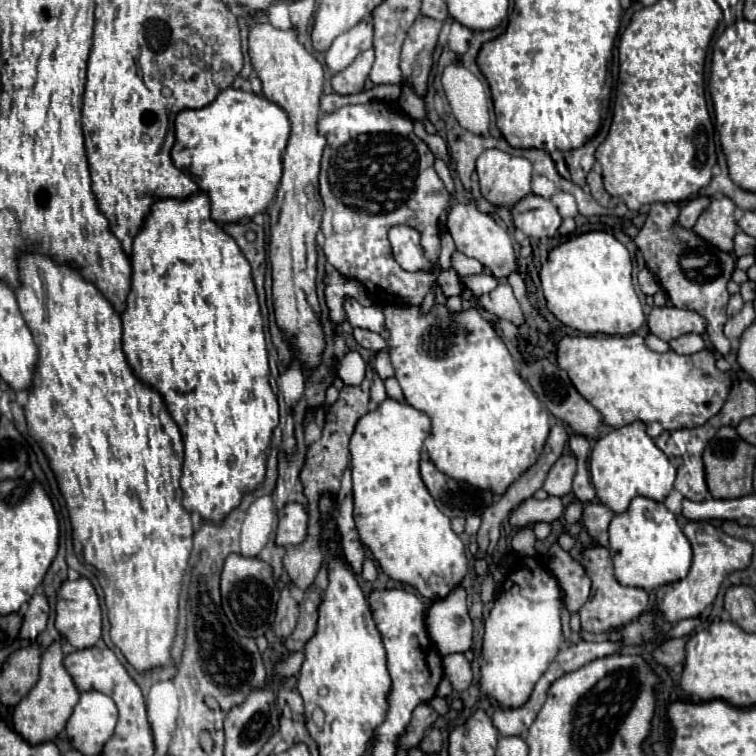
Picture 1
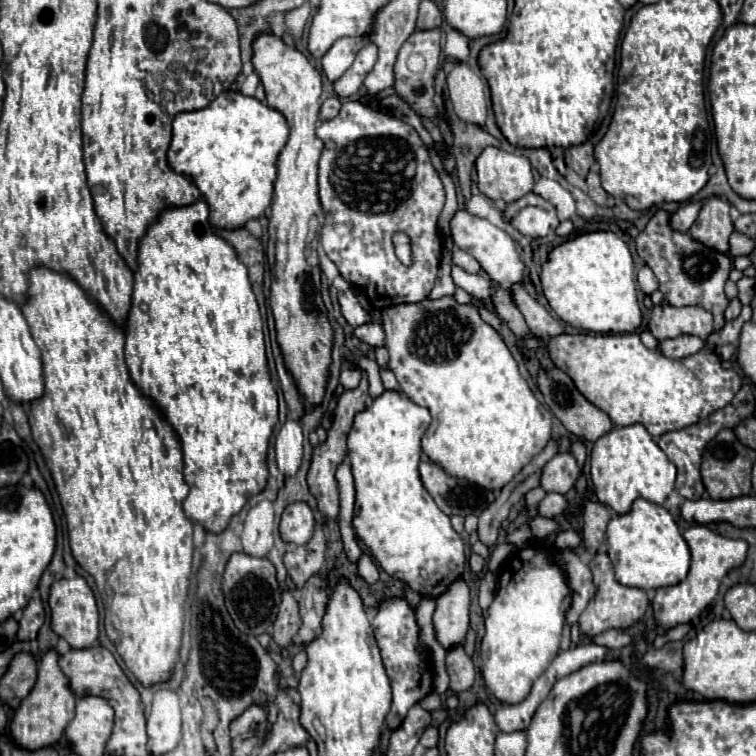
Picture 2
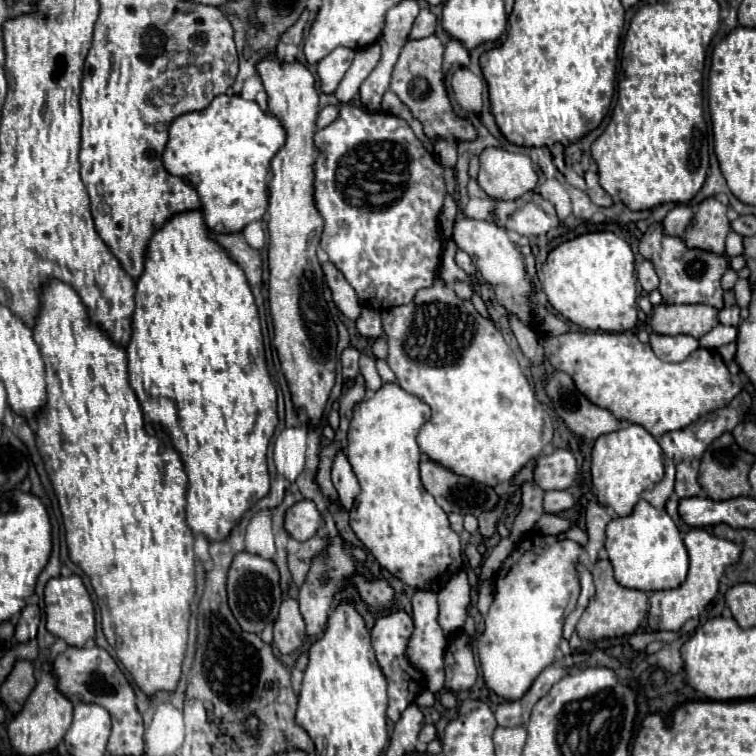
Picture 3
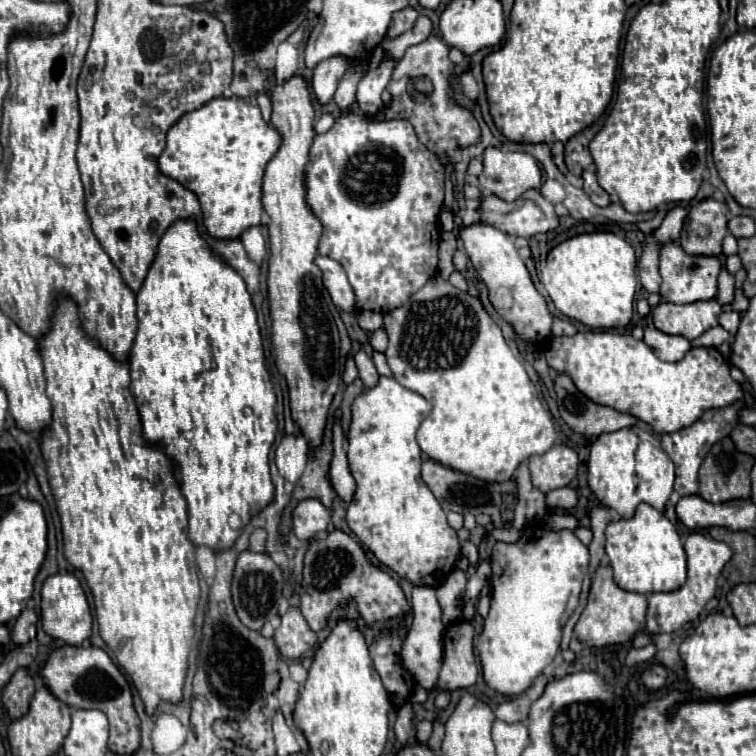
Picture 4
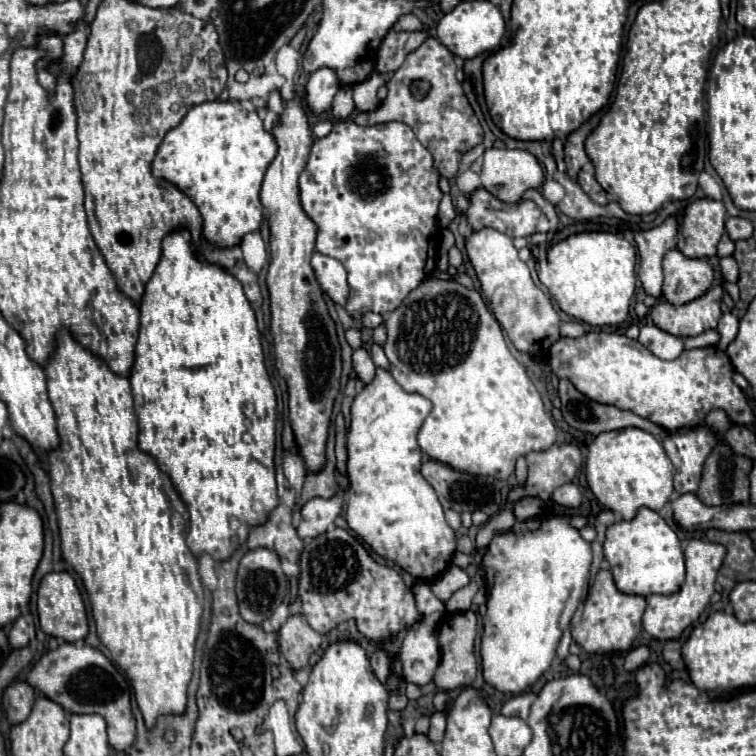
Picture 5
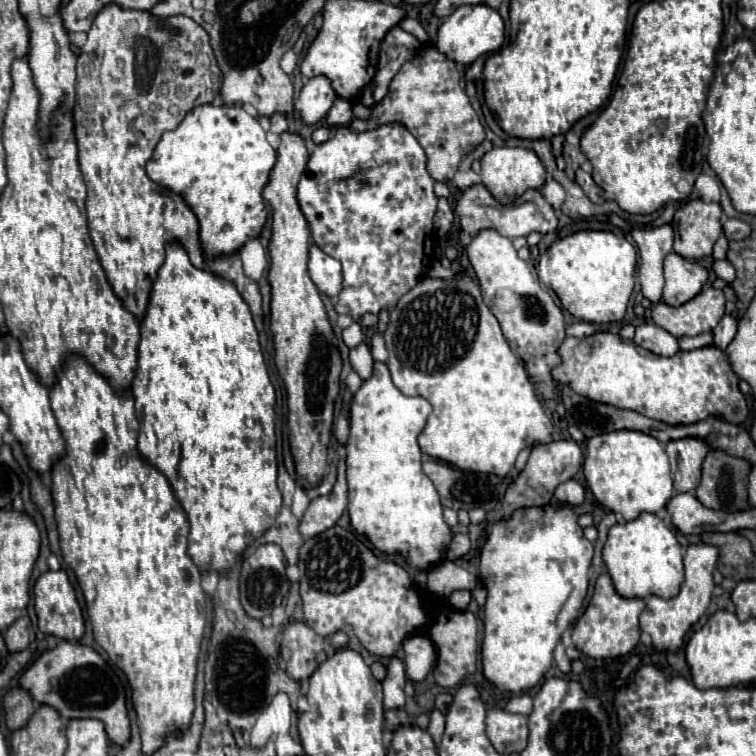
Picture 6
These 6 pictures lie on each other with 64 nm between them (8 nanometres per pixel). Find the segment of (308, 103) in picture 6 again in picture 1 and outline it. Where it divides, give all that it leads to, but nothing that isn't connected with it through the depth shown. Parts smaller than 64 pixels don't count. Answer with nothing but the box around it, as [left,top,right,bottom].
[326,16,372,72]

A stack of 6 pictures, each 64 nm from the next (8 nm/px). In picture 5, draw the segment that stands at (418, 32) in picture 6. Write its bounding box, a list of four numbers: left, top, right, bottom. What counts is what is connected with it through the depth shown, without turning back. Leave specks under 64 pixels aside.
[394,14,422,30]

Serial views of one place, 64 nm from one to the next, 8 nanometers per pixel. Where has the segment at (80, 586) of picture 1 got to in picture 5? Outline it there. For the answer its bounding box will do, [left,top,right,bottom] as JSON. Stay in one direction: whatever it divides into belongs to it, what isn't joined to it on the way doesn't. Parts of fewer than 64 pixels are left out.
[38,572,88,642]

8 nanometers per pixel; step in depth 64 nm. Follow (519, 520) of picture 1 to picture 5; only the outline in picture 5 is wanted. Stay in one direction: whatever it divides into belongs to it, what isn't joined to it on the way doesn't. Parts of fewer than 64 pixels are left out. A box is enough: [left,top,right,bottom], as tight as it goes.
[552,482,582,508]

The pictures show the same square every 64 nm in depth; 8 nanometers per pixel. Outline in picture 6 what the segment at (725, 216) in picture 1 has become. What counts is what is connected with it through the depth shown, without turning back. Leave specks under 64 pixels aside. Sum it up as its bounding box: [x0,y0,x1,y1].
[674,200,722,260]

